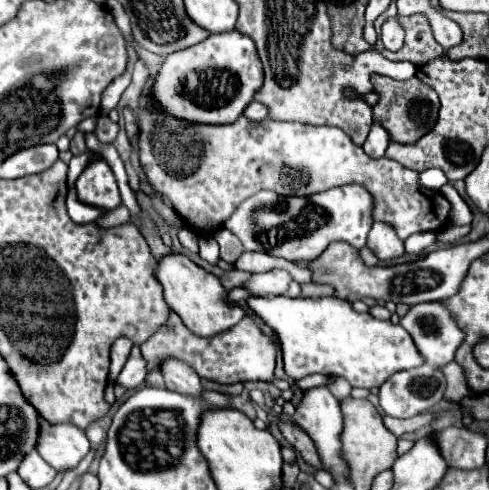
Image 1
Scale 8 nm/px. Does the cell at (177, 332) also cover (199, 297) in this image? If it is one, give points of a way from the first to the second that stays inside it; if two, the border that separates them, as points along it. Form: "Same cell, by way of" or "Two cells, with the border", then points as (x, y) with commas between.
Two cells, with the border (169, 308), (172, 308), (180, 316), (184, 325), (192, 333), (207, 338), (227, 331), (230, 327), (237, 325), (246, 315)

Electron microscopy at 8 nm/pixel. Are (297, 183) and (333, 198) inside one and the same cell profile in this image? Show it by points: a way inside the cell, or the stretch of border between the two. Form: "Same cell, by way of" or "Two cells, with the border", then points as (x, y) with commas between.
Two cells, with the border (259, 192), (270, 190), (284, 197), (312, 196), (328, 189), (341, 187), (342, 185), (360, 184), (373, 195), (373, 198)

